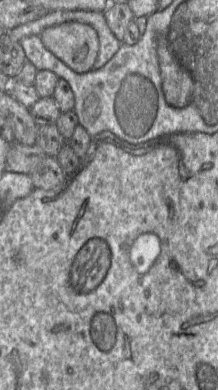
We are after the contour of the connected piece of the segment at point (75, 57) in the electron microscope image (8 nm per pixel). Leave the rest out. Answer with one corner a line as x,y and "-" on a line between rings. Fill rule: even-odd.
65,22
45,28
40,36
45,48
74,72
83,74
92,70
100,43
90,25

